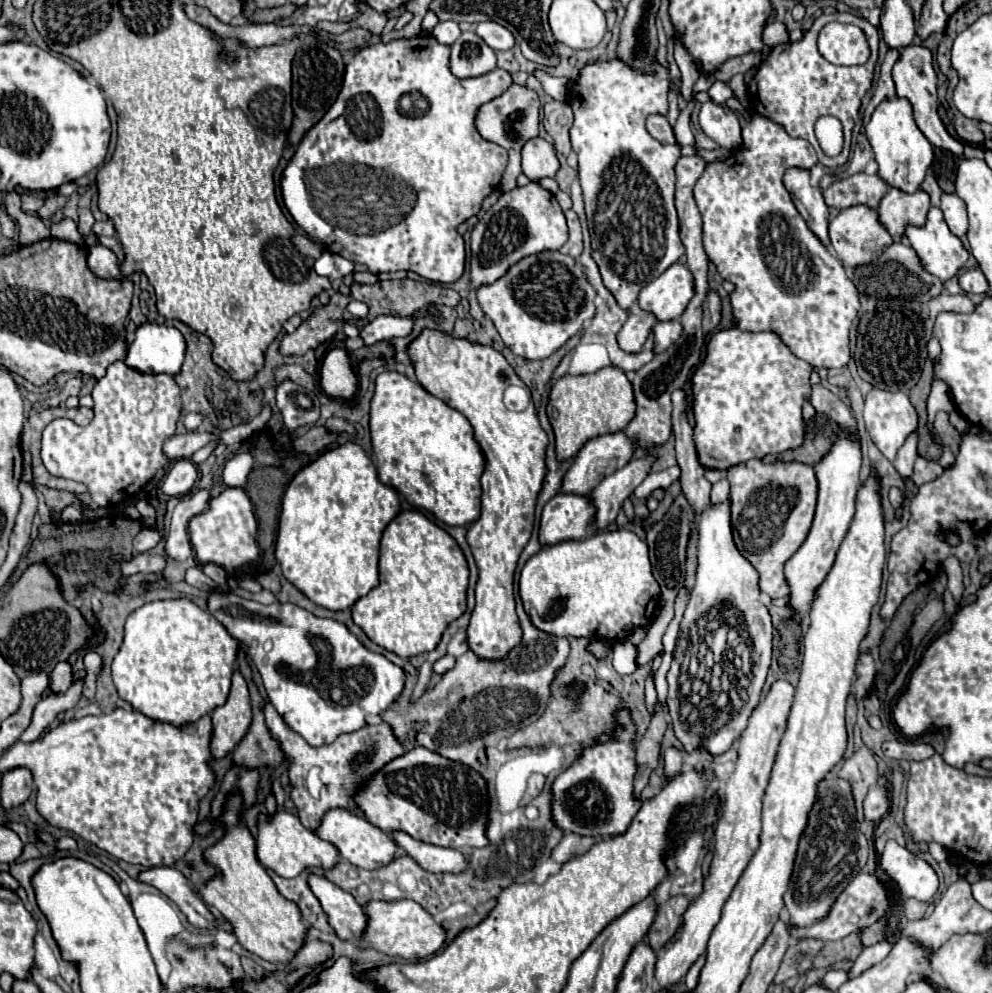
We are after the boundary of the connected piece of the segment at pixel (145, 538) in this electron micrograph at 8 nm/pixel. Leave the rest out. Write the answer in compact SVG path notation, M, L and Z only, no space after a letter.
M144 527L136 537L134 537L134 549L138 553L144 553L144 551L150 551L152 547L156 547L156 543L160 541L160 533L154 529L154 527Z

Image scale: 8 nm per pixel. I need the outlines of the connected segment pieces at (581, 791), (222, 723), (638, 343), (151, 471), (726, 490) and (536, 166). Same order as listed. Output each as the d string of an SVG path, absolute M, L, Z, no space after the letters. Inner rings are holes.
M628 707L614 711L614 729L608 741L592 743L576 757L576 761L556 775L552 783L552 821L558 829L582 837L616 837L622 835L642 807L642 799L634 797L636 763L636 723Z
M240 671L232 677L232 689L228 701L212 711L212 741L210 751L214 759L224 759L248 733L252 721L252 705L244 677Z
M646 311L630 313L624 327L618 331L620 349L626 353L640 353L654 323L656 319L652 319L652 315L648 315Z
M116 361L106 369L106 375L96 381L92 399L94 419L90 425L80 427L66 418L58 418L46 425L42 435L42 461L50 475L84 483L98 507L112 507L120 501L132 499L156 475L156 471L168 463L162 453L162 443L176 431L182 409L180 389L170 375L140 373L130 369L124 361Z
M722 479L722 481L718 481L718 483L712 485L710 501L712 501L714 505L718 505L718 503L722 503L722 501L728 501L728 495L730 495L730 485L728 485L726 479Z
M534 137L528 139L522 147L522 171L528 175L530 181L538 181L540 177L554 175L558 169L558 159L554 147L542 139Z

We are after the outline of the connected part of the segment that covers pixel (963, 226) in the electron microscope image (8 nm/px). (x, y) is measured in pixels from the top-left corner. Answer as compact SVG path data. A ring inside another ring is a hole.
M944 193L942 195L942 205L940 205L942 213L944 213L944 219L950 227L950 231L956 235L956 237L964 237L966 235L966 229L968 229L968 217L966 217L966 207L964 207L964 201L958 197L958 195L948 195Z

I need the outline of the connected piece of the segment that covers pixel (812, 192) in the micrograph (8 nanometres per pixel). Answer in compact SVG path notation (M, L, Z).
M792 167L784 173L784 185L792 195L792 201L812 233L828 245L828 207L820 187L810 183L810 171Z

